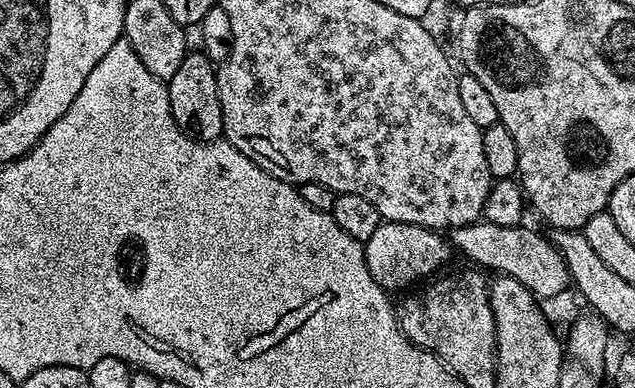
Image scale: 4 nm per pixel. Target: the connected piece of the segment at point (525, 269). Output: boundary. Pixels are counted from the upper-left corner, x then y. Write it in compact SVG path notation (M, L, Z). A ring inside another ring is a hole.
M489 221L484 225L466 228L450 236L460 255L475 262L478 267L495 268L525 284L539 298L551 298L564 292L569 282L569 270L562 256L545 240L542 233L525 228L526 225L501 227Z

